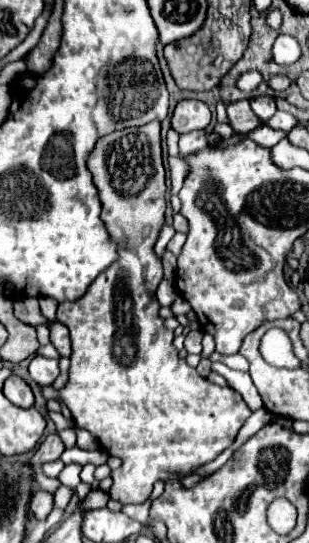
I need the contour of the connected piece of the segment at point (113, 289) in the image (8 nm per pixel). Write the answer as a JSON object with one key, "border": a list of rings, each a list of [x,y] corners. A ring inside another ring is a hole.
{"border":[[[151,121],[133,131],[119,129],[99,137],[89,153],[87,169],[101,193],[101,219],[119,243],[119,259],[91,283],[89,291],[81,299],[59,305],[57,319],[69,329],[73,341],[71,371],[69,381],[61,391],[44,386],[42,394],[47,401],[61,397],[69,407],[75,425],[87,429],[111,457],[119,457],[123,461],[121,467],[111,473],[113,487],[109,497],[121,503],[143,503],[157,481],[175,481],[217,459],[217,455],[235,441],[239,429],[251,415],[251,409],[237,391],[213,385],[205,377],[197,375],[197,371],[177,355],[177,349],[173,347],[173,331],[165,329],[163,319],[159,317],[155,291],[163,279],[163,267],[153,253],[153,245],[165,221],[163,213],[167,191],[165,169],[161,163],[159,121]]]}

